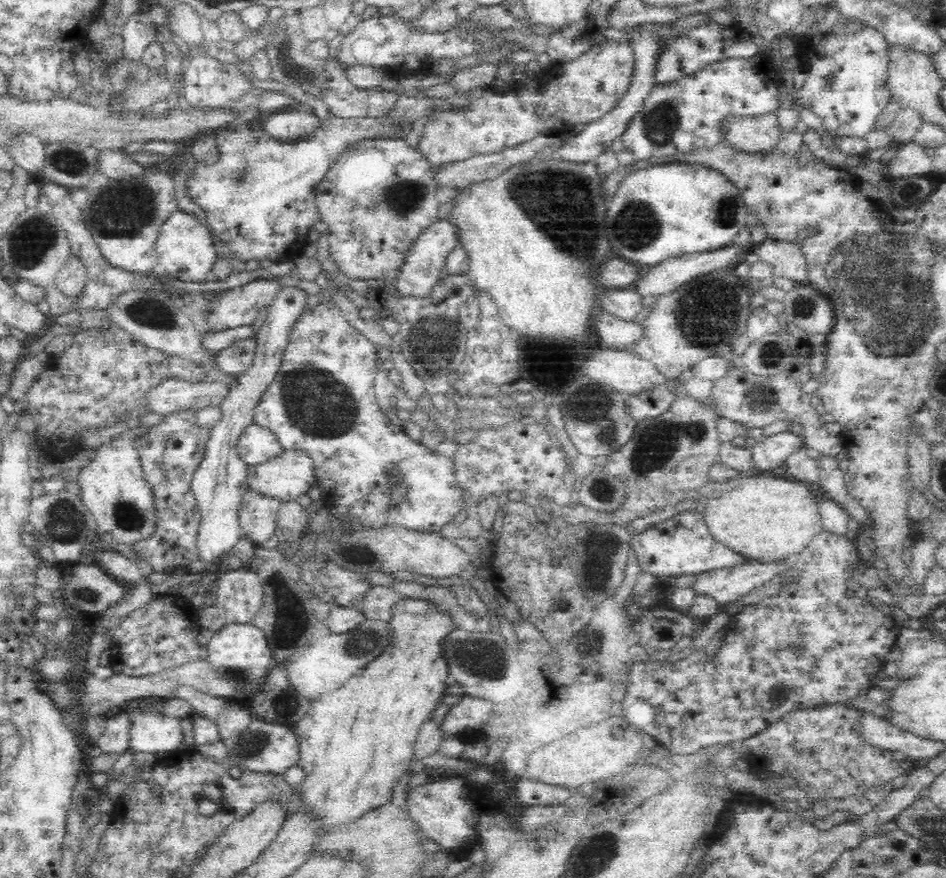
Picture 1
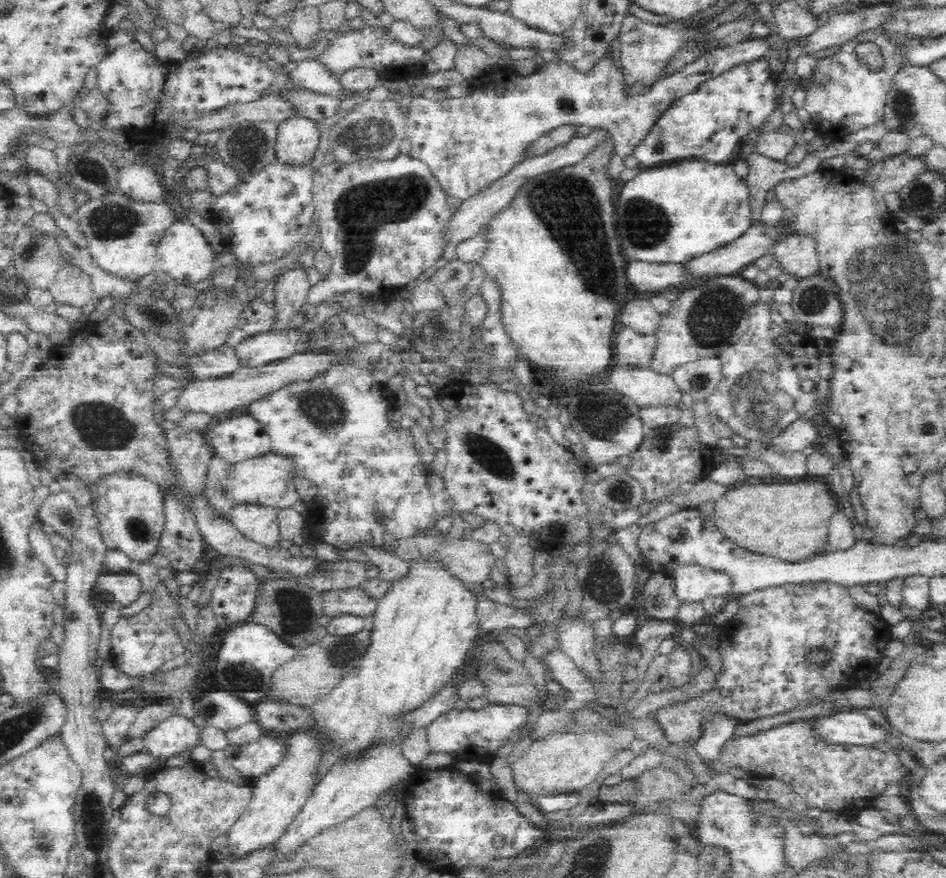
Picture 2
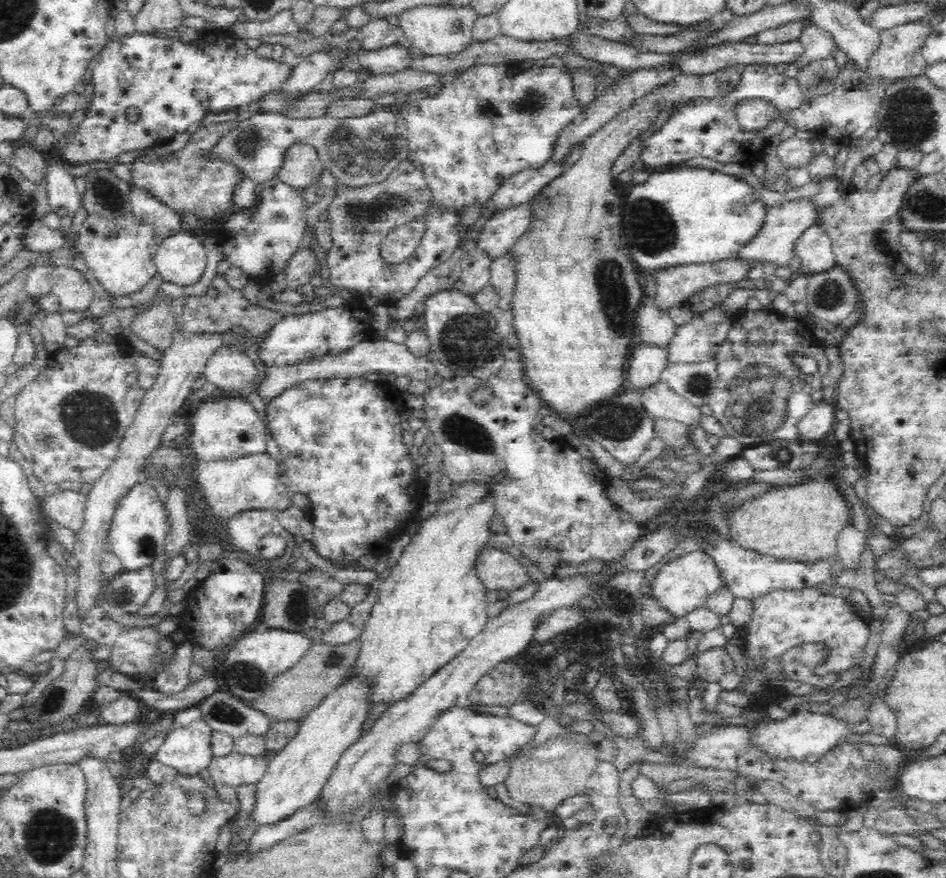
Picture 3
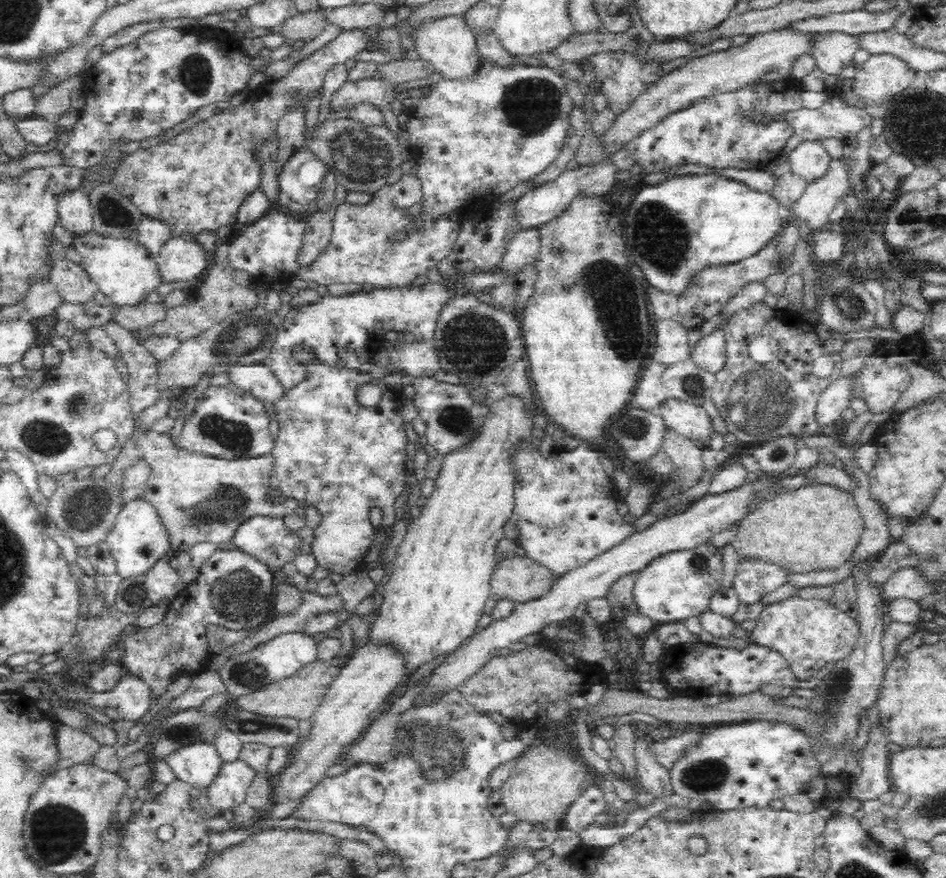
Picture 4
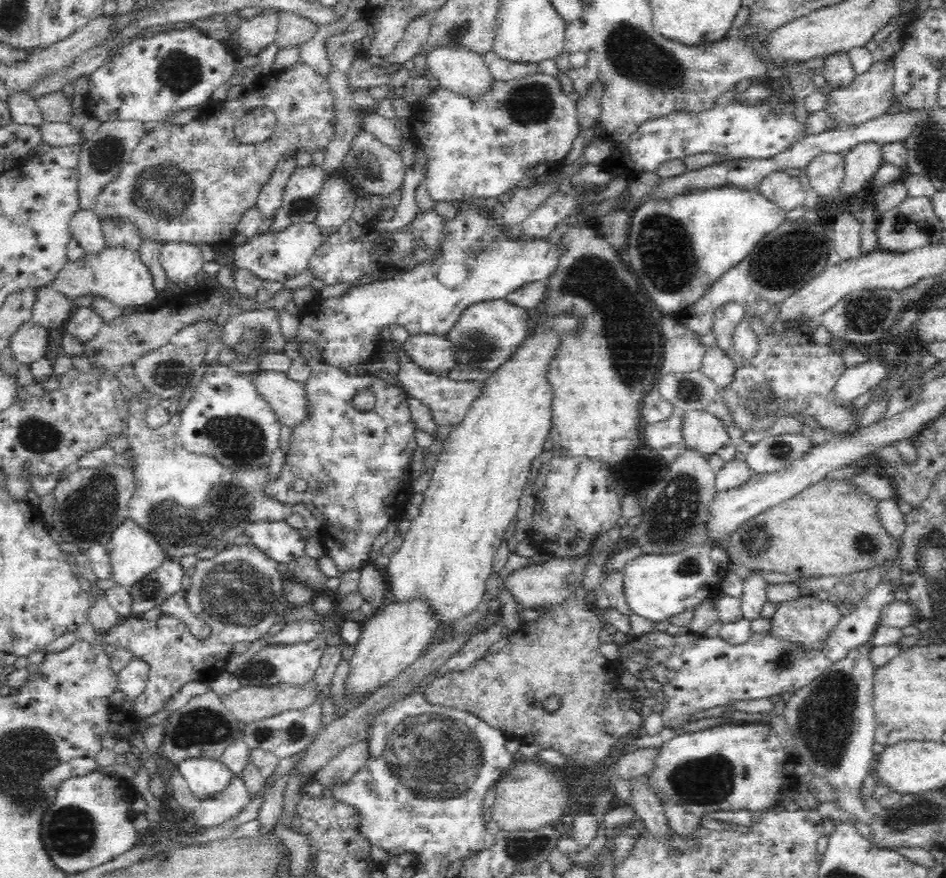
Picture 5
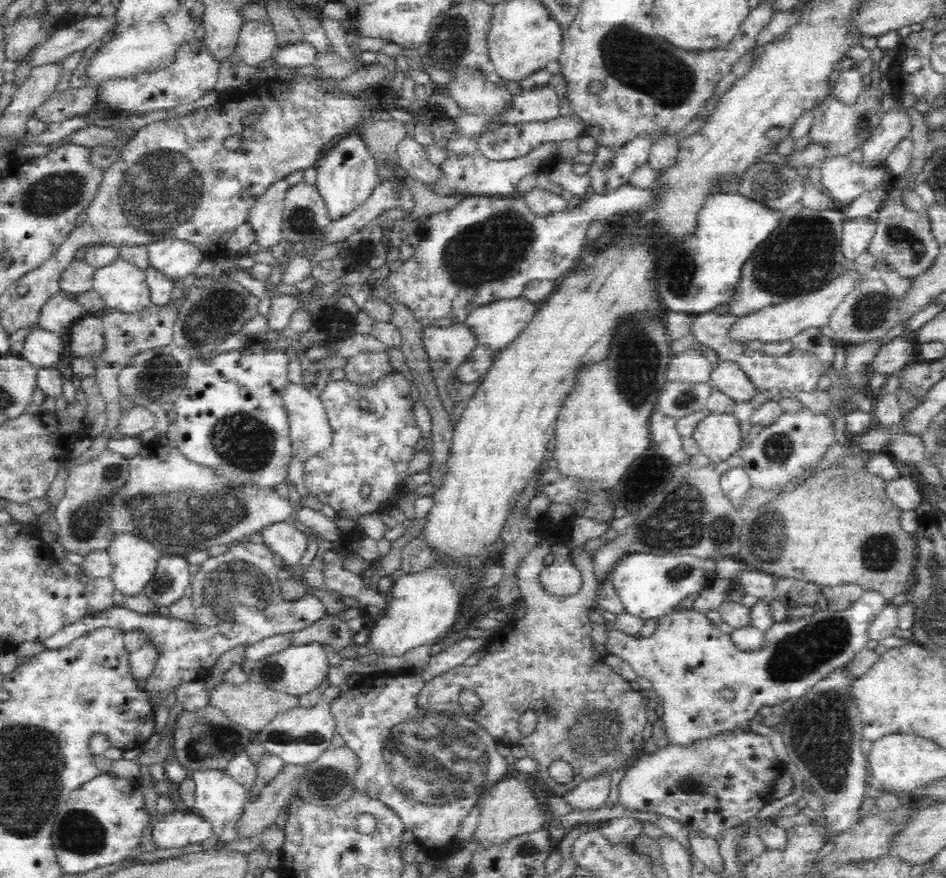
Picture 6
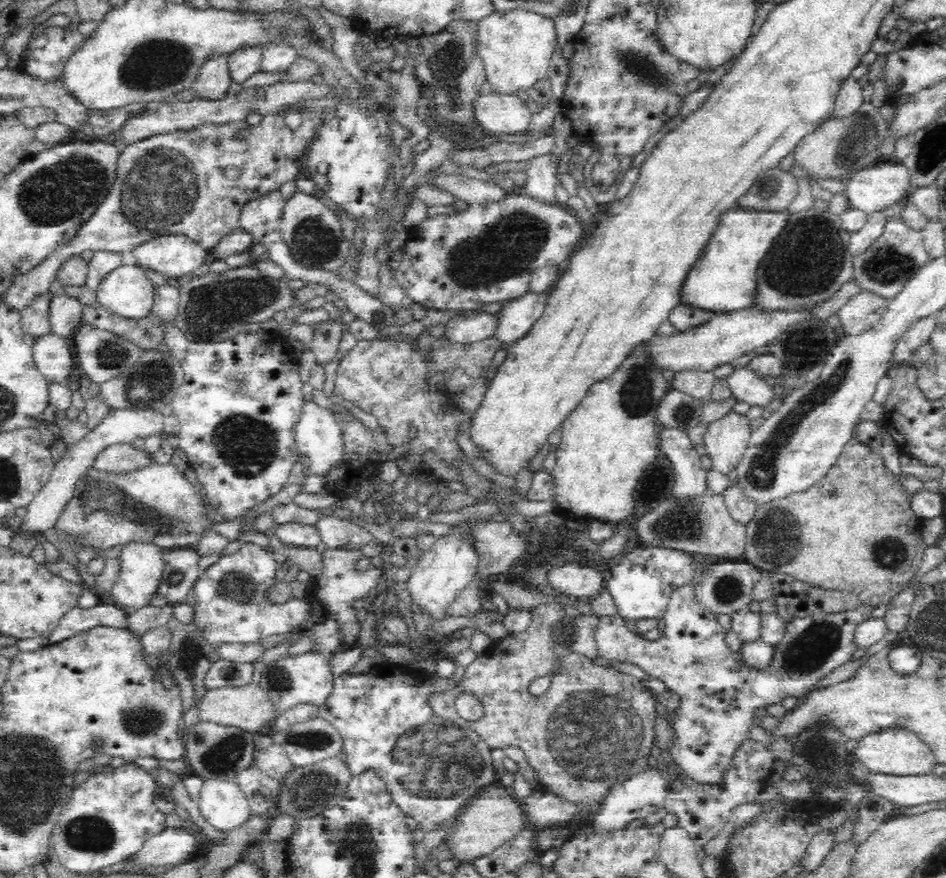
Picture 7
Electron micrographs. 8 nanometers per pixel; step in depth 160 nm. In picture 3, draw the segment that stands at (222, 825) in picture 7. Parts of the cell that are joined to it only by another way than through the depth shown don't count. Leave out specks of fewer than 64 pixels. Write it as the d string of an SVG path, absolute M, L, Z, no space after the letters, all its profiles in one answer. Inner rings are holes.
M196 705L181 708L175 712L172 726L164 732L162 742L154 750L154 758L168 767L176 768L179 773L194 775L207 767L212 756L208 747L210 731L210 727L202 720L201 710Z

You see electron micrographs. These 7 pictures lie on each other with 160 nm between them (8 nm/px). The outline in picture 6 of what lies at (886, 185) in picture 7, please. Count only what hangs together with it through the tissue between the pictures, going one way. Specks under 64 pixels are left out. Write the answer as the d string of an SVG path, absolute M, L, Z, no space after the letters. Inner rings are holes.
M832 153L822 159L819 164L820 178L818 178L818 184L816 186L821 190L828 198L833 201L850 202L854 200L858 194L862 194L864 190L869 190L880 180L886 180L890 183L893 176L884 167L880 168L864 168L856 161L853 161L845 153Z

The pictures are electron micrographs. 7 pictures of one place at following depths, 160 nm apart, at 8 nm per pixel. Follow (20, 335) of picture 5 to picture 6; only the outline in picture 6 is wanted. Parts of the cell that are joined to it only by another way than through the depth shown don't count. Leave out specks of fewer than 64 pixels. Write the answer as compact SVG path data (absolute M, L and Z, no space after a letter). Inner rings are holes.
M32 326L24 336L21 358L36 368L55 366L62 348L60 334Z

